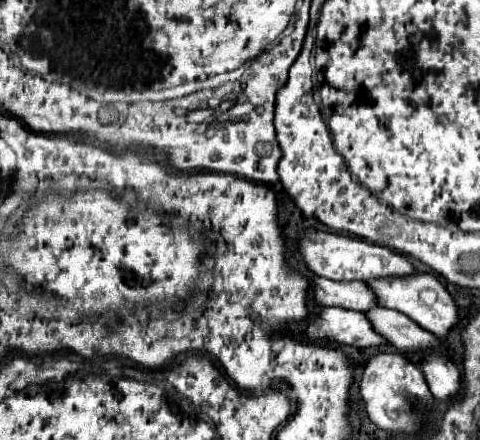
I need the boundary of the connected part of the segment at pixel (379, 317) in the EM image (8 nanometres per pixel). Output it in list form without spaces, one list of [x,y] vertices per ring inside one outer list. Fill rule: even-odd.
[[[374,306],[366,312],[366,318],[370,320],[372,328],[400,352],[412,352],[412,350],[426,352],[438,348],[438,340],[434,334],[422,330],[420,326],[416,326],[416,322],[412,322],[410,318],[406,318],[396,310]]]

